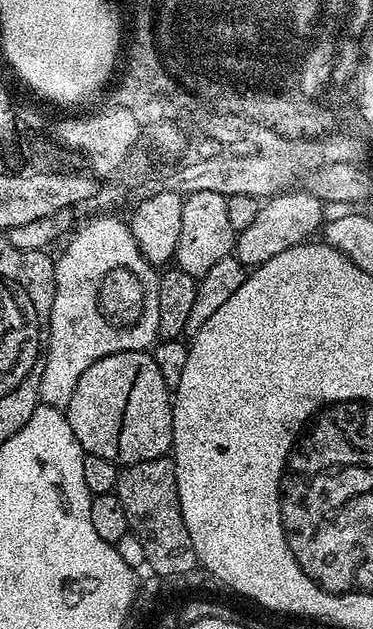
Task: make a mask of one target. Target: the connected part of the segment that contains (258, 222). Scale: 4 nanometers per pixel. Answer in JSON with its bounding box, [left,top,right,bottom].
[234,189,326,269]

